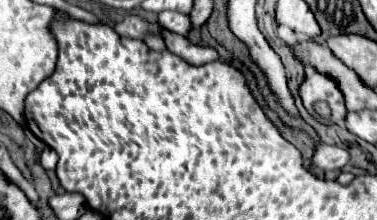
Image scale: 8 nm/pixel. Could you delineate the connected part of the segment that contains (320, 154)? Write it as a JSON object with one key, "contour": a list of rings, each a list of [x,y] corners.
{"contour":[[[321,144],[313,156],[313,162],[323,170],[341,170],[349,164],[349,152],[339,146]]]}

